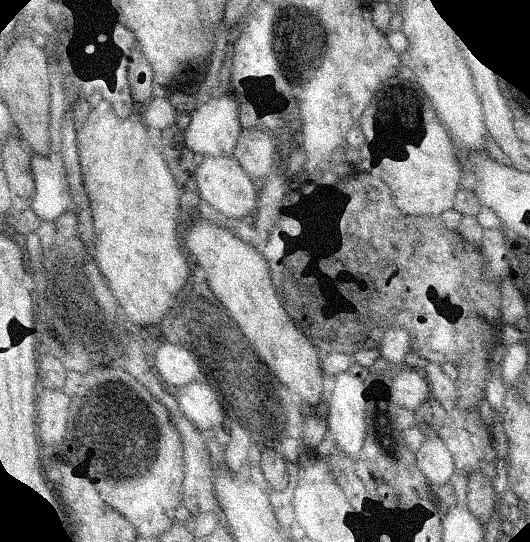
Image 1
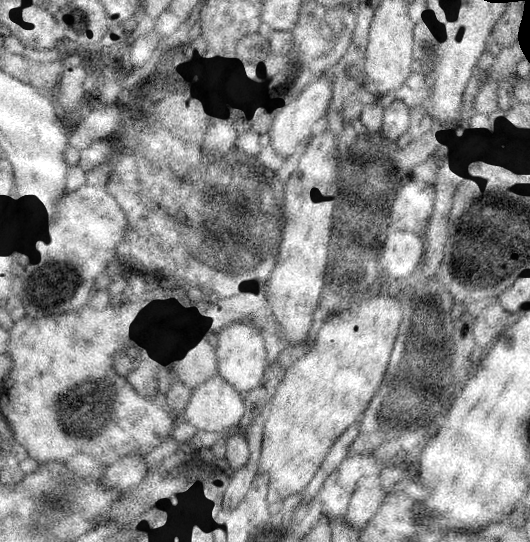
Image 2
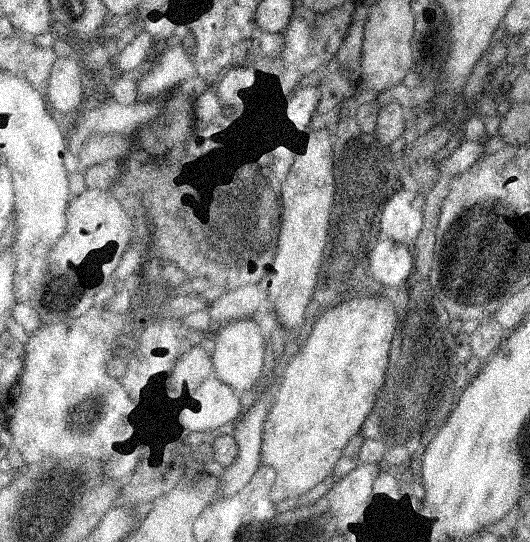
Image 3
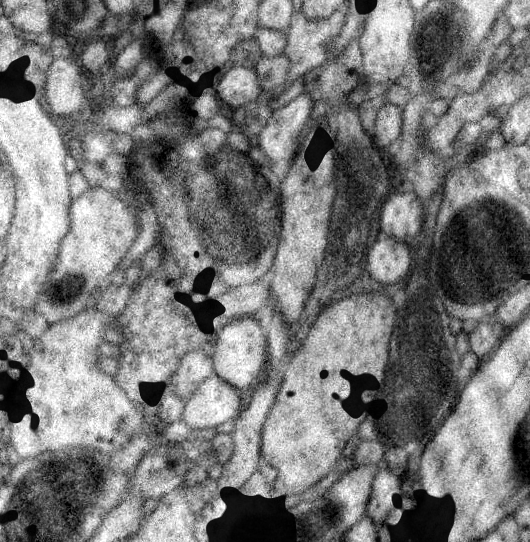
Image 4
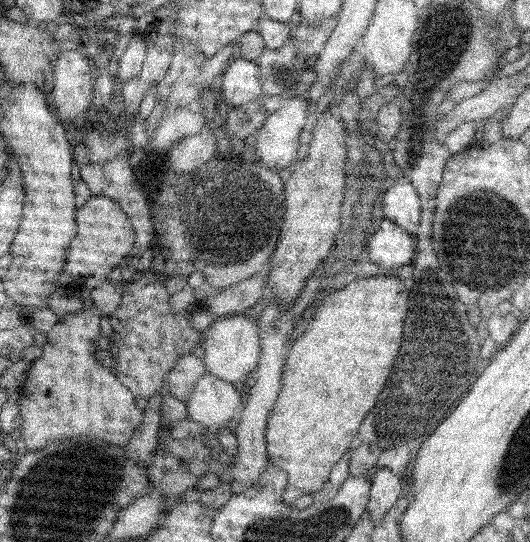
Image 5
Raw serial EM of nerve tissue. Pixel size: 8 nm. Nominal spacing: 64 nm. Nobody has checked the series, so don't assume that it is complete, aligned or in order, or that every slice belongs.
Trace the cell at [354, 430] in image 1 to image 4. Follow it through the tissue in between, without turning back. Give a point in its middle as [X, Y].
[278, 140]

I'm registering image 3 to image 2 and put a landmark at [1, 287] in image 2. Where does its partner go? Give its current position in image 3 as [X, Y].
[11, 297]

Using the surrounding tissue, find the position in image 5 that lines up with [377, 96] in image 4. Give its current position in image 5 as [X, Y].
[380, 94]

